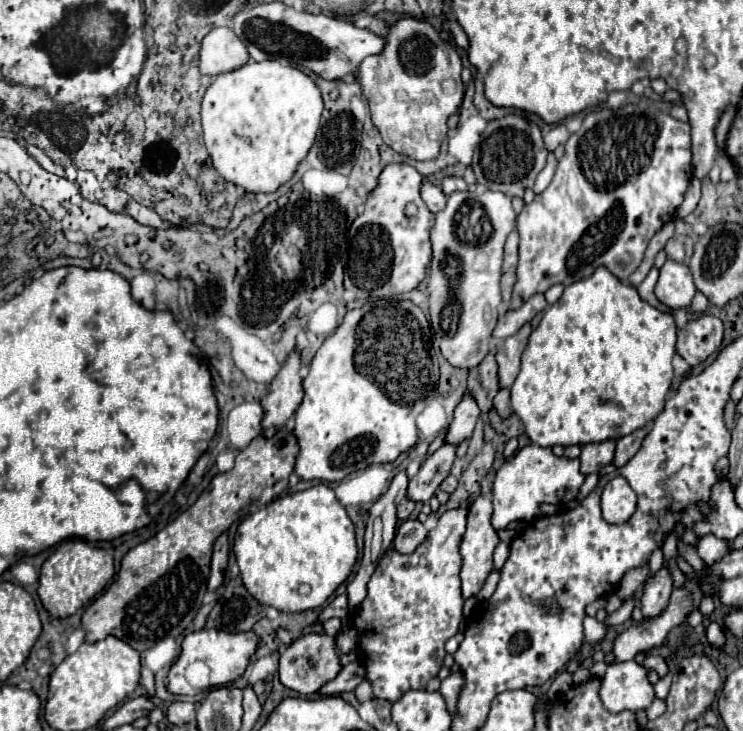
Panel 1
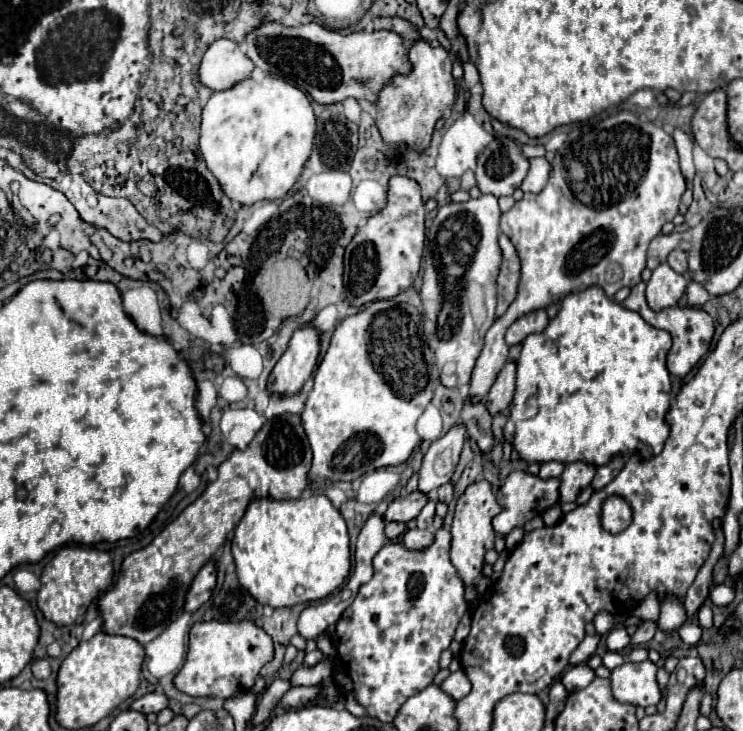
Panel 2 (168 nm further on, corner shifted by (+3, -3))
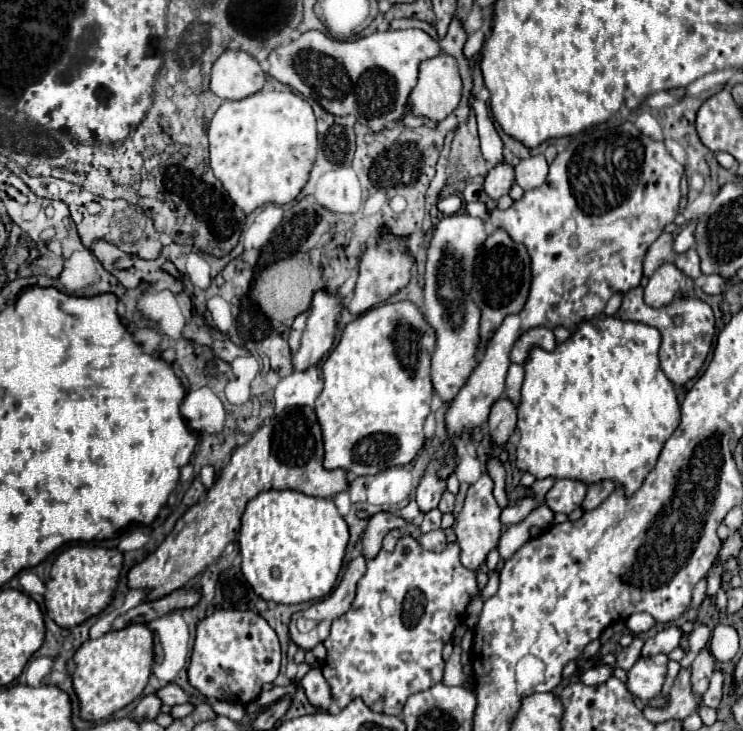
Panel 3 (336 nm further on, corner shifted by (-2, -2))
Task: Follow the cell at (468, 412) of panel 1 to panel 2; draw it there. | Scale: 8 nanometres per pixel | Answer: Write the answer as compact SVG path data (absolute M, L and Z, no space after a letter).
M458 422L442 438L430 444L420 468L420 482L418 482L420 492L430 494L432 490L450 482L464 440L466 440L466 428L464 422Z

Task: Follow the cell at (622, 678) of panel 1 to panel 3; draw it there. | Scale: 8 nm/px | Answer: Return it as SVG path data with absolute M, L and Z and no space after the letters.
M653 655L641 657L627 673L627 687L629 691L639 697L643 703L657 697L661 693L665 673L667 673L667 655Z

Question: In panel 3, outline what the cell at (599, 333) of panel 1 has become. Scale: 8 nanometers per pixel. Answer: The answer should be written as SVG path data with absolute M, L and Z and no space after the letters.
M595 317L583 321L555 351L531 349L529 361L525 363L517 419L517 429L521 431L517 467L531 473L535 479L577 479L585 485L613 481L631 497L655 467L663 443L679 425L679 403L673 383L659 367L659 345L661 335L655 327L621 321L617 317Z

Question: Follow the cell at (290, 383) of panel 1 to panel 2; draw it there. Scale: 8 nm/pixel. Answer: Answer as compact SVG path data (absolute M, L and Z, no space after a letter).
M312 326L294 332L288 350L268 376L268 392L278 396L294 396L304 382L312 376L314 364L320 354L318 332Z

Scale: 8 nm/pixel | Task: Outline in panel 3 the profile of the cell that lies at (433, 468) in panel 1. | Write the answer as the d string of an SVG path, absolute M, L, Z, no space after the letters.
M381 511L377 515L373 515L361 535L361 555L365 555L365 559L373 559L379 551L381 551L381 541L383 537L391 531L391 529L405 529L407 523L403 519L391 519L389 513Z

